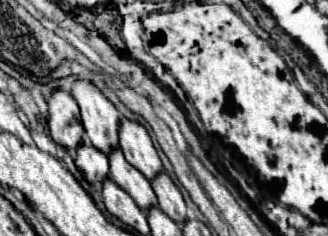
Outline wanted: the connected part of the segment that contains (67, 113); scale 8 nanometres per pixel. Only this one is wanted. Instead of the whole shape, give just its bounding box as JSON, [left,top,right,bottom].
[48,87,84,149]

